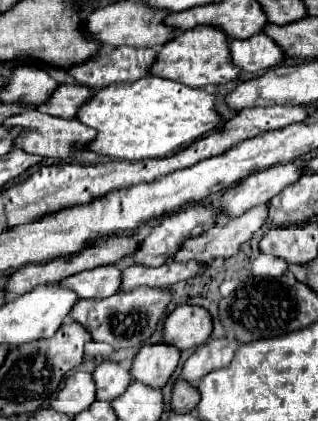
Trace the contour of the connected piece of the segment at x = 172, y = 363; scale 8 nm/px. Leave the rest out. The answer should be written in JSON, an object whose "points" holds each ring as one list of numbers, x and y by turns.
{"points":[[145,344,133,358,131,376,151,388,163,388,179,362,179,350,167,344]]}

